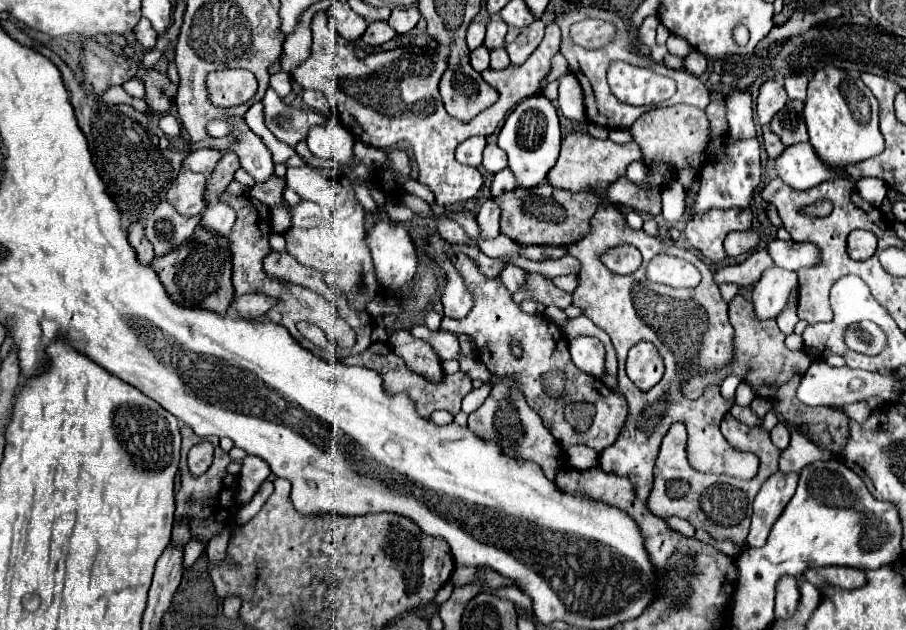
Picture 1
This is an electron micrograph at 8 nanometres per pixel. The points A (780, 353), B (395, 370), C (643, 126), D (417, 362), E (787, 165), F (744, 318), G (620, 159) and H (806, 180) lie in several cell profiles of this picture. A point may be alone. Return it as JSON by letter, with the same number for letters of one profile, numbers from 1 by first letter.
{"A":1,"B":2,"C":3,"D":4,"E":5,"F":1,"G":6,"H":5}

